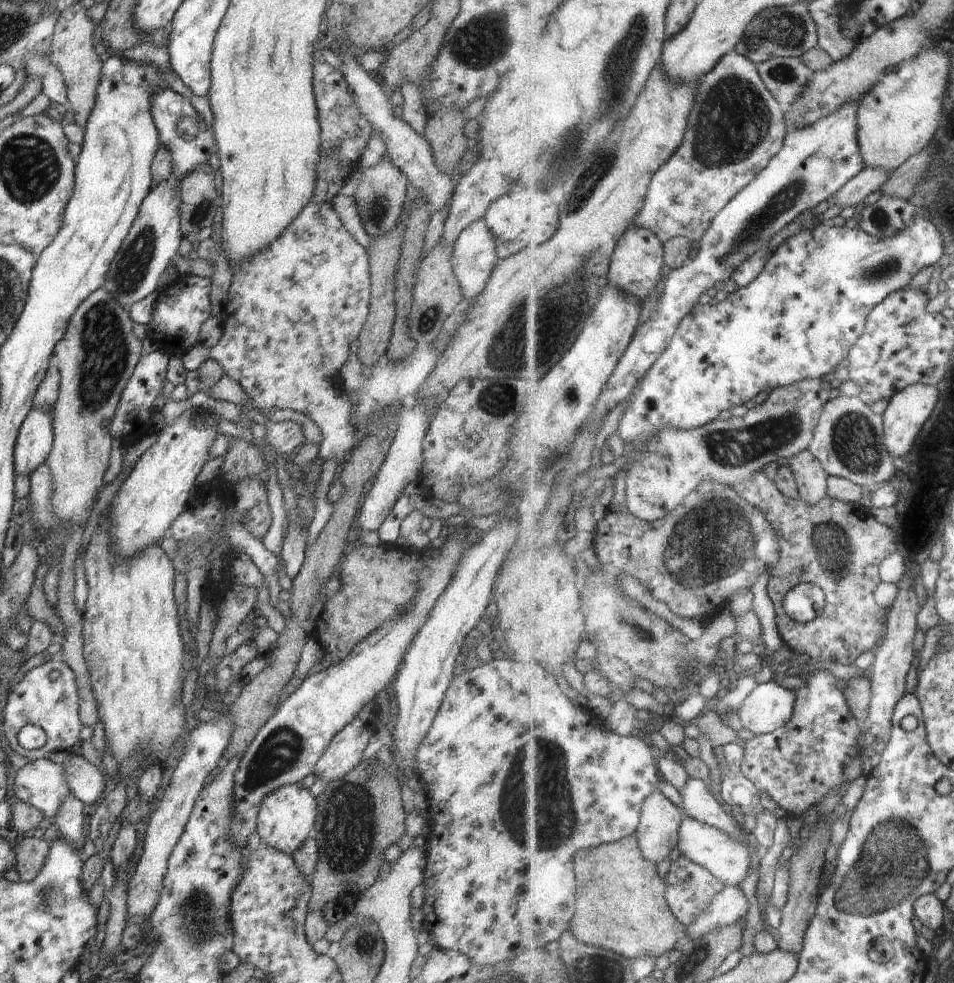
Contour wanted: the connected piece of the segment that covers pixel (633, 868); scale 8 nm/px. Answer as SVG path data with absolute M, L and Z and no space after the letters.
M637 836L626 837L615 843L603 844L598 848L590 848L576 854L576 872L578 872L582 906L580 906L580 912L576 914L576 920L572 922L574 926L572 930L578 940L594 944L594 947L614 953L619 958L627 958L635 962L637 958L648 953L655 957L666 955L676 948L676 944L684 936L688 936L687 927L675 915L671 904L667 901L667 881L661 875L660 866L643 855Z

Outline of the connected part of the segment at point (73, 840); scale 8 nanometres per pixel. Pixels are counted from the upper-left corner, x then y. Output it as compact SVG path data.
M66 796L50 824L55 827L59 834L63 836L66 842L70 842L78 852L82 851L85 845L85 836L83 834L83 820L87 813L87 808L72 796Z

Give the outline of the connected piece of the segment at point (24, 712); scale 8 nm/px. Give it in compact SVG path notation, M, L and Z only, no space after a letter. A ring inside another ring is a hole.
M56 659L27 672L9 693L2 705L1 730L10 743L10 750L27 757L30 761L44 759L48 752L69 751L80 742L83 728L79 718L78 687L76 676L66 663ZM29 722L39 726L48 737L46 744L37 750L25 750L18 744L17 735Z

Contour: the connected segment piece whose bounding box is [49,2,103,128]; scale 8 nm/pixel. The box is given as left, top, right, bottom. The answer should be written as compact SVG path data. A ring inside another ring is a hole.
M72 4L72 6L63 7L60 18L55 25L55 32L52 38L52 45L50 48L49 61L51 64L62 74L64 83L66 84L67 94L67 107L75 116L75 124L85 128L90 112L94 107L94 100L96 99L96 88L98 88L98 80L102 74L102 62L94 49L94 32L96 24L88 18L87 10L80 4Z

